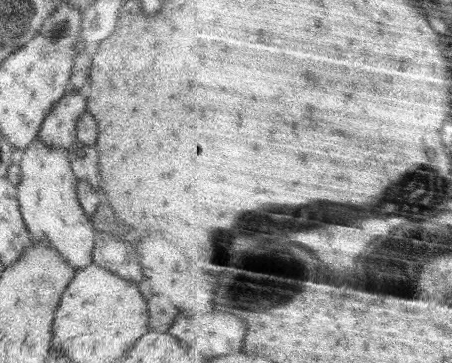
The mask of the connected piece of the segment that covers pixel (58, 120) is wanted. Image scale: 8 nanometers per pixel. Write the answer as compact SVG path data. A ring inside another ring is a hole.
M70 89L46 115L36 139L69 149L77 141L76 124L84 112L87 112L85 90Z

